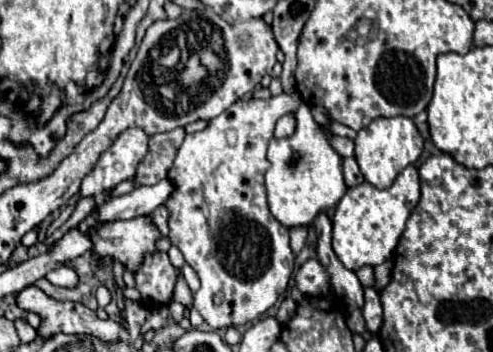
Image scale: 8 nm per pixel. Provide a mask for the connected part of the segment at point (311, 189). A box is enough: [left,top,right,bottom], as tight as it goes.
[266,103,346,229]

